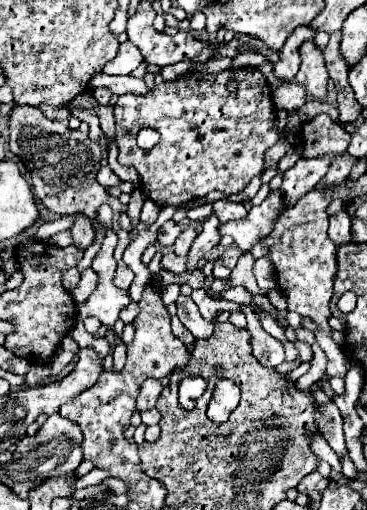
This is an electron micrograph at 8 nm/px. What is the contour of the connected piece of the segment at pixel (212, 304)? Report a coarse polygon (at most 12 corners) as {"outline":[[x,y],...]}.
{"outline":[[193,290],[195,304],[203,316],[215,310],[241,310],[239,304],[211,298],[205,290]]}

